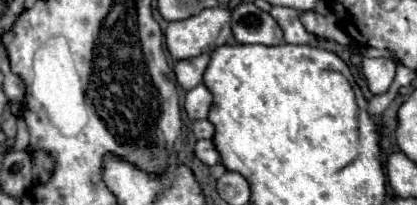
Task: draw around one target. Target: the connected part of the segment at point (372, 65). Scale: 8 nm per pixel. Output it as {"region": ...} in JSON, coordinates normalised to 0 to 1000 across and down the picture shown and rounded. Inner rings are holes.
{"region":[[[871,288],[871,356],[894,463],[914,463],[947,385],[947,307],[938,288]]]}

